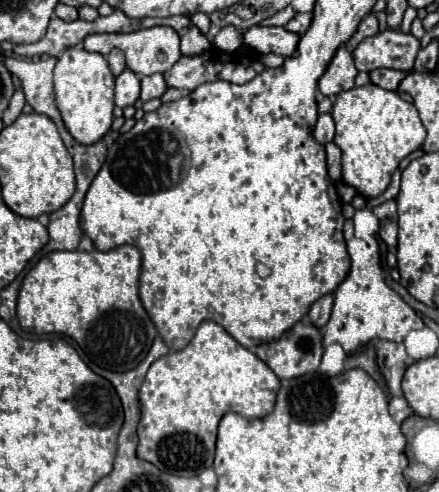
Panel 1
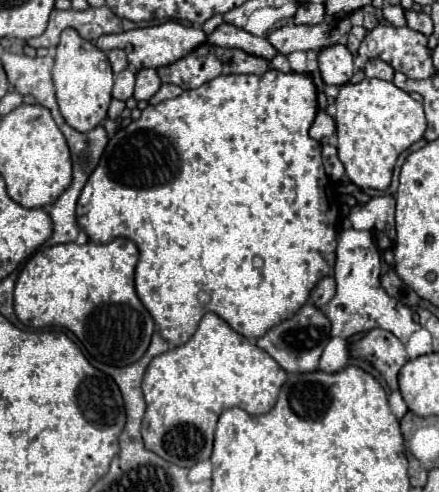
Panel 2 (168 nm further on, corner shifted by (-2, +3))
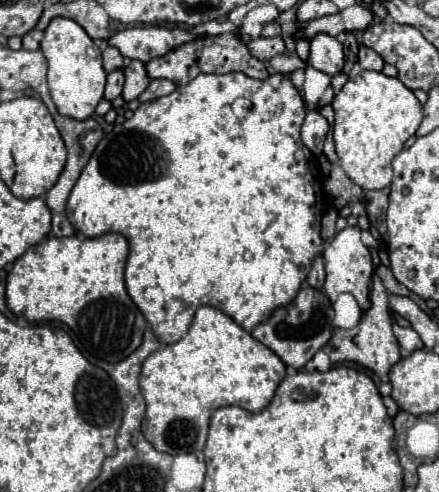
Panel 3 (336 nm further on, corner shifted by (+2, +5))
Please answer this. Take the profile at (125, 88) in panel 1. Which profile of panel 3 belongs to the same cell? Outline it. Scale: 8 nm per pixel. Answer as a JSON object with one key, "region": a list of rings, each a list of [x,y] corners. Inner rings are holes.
{"region":[[[116,69],[112,73],[108,73],[108,83],[106,83],[106,91],[104,91],[104,99],[112,101],[116,97],[122,95],[122,87],[124,87],[124,71]]]}

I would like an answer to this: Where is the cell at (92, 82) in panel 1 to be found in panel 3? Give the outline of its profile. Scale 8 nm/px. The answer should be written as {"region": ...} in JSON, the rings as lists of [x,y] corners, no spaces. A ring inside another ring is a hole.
{"region":[[[56,17],[44,31],[40,51],[48,61],[48,87],[58,113],[78,121],[92,117],[96,105],[104,97],[106,85],[106,71],[102,67],[102,53],[98,45],[86,35],[86,31],[76,21]]]}

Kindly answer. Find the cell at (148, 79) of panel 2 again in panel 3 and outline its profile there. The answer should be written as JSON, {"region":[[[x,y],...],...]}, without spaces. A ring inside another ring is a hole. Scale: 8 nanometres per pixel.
{"region":[[[132,61],[130,67],[124,69],[124,75],[126,75],[126,85],[124,85],[124,101],[132,101],[132,99],[138,99],[138,95],[148,87],[150,83],[150,77],[146,75],[146,67],[142,61]]]}

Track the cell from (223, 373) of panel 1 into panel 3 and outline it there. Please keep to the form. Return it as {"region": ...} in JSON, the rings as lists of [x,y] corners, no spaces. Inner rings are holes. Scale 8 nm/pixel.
{"region":[[[200,307],[190,325],[190,331],[176,343],[166,345],[148,355],[140,373],[140,391],[146,399],[146,417],[142,433],[146,441],[162,453],[180,455],[186,451],[202,451],[208,437],[208,423],[212,413],[224,405],[238,405],[246,411],[262,411],[274,397],[278,383],[286,375],[286,365],[248,331],[236,325],[228,315],[214,307]]]}

